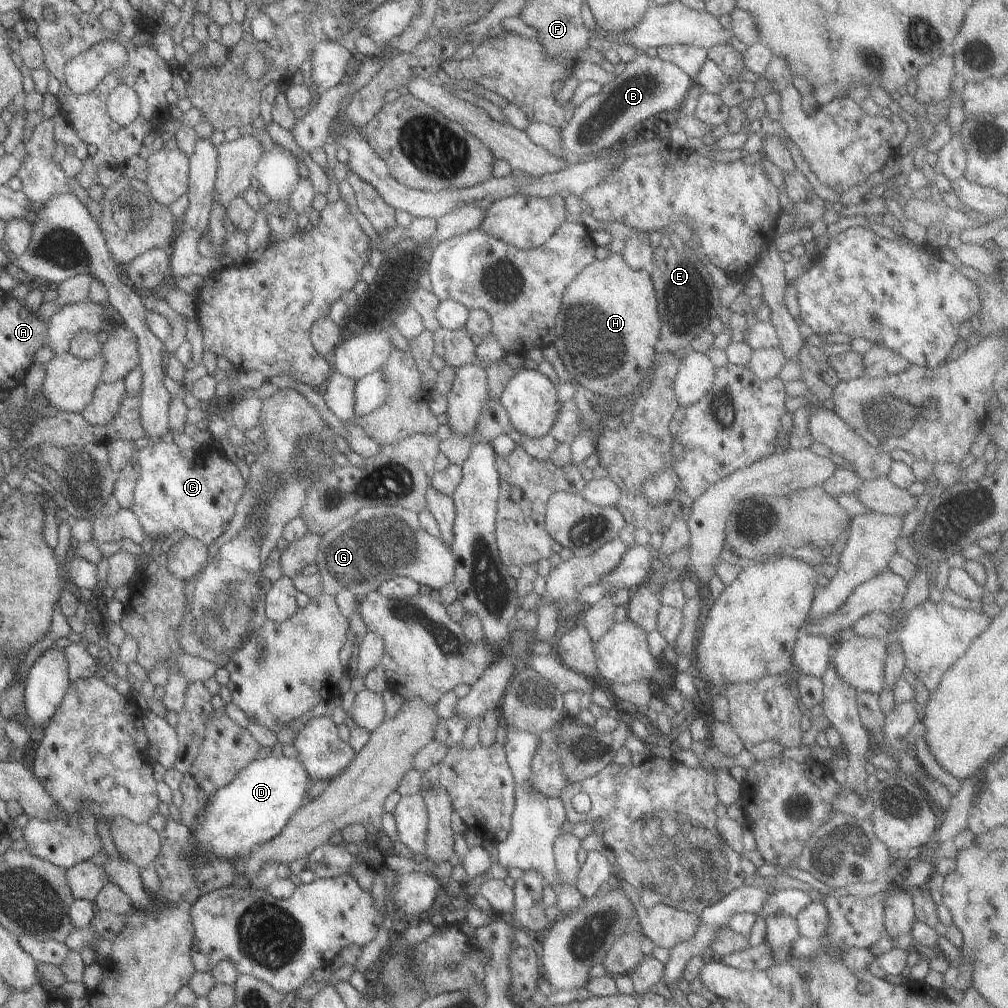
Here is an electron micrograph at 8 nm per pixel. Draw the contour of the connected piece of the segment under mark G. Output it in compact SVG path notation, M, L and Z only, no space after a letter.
M381 504L359 508L353 516L341 520L339 524L332 526L325 534L322 534L314 563L321 576L322 593L329 594L329 596L335 596L338 590L343 589L357 591L361 596L376 590L381 582L385 582L393 576L410 578L417 584L429 587L432 593L435 593L445 584L453 582L453 571L455 570L455 560L451 556L448 546L421 528L415 511Z

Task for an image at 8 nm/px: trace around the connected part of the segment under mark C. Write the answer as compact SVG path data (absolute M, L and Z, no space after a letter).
M156 440L135 452L139 476L130 509L141 526L146 548L157 536L165 539L179 529L204 545L211 544L227 528L235 504L245 492L239 470L215 442L196 447L190 459L183 458L180 450L175 443Z

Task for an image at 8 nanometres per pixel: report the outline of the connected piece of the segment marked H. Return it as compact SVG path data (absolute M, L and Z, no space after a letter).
M608 253L602 260L595 259L591 264L588 264L577 274L577 276L565 287L561 297L561 306L559 307L559 312L557 313L554 329L556 332L556 337L552 340L552 344L561 359L565 370L573 376L573 370L581 372L577 374L575 378L579 378L577 382L579 383L579 389L582 392L595 393L596 395L601 395L607 398L617 399L618 397L625 397L629 395L634 389L639 385L639 382L645 377L648 372L650 364L655 358L655 350L653 350L653 345L657 342L660 333L660 322L657 314L657 298L654 292L652 280L647 269L633 270L629 268L620 253Z

